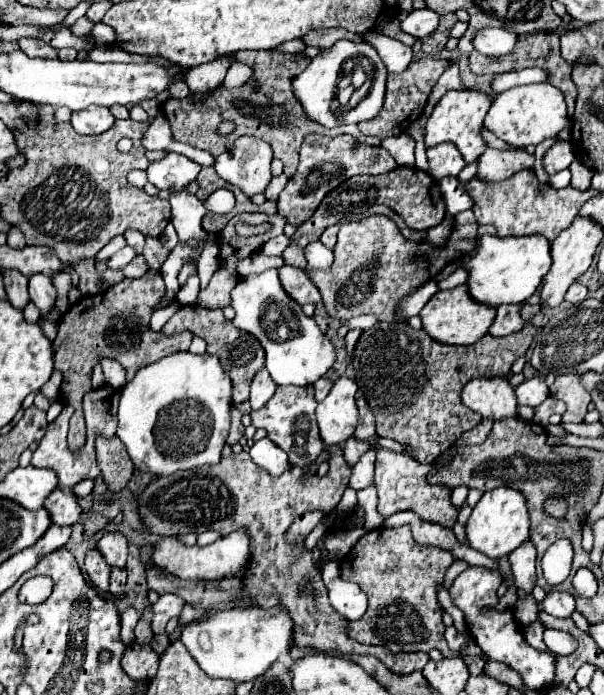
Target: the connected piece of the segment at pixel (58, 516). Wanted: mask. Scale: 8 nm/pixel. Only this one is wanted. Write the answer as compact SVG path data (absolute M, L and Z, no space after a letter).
M55 489L43 503L43 509L49 511L53 525L73 525L81 517L81 507L77 497L71 491Z

